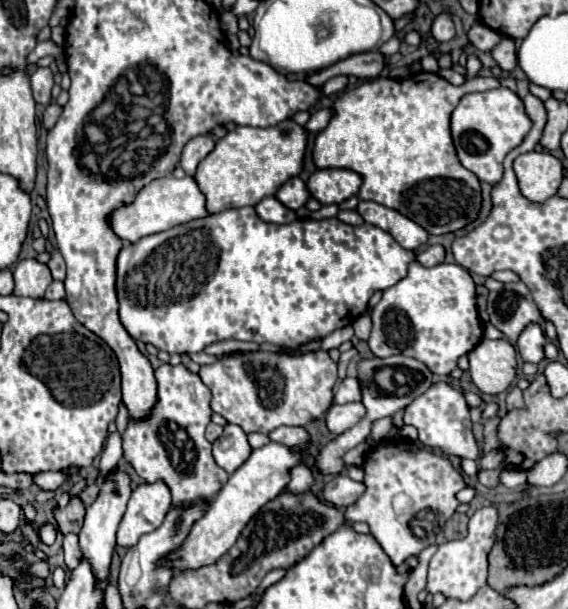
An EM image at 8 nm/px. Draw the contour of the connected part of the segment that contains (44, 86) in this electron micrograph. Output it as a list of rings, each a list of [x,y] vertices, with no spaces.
[[[38,67],[30,77],[30,87],[32,87],[32,93],[34,93],[34,101],[40,103],[40,105],[48,105],[50,99],[52,99],[50,97],[52,85],[54,85],[52,71],[48,67]]]

